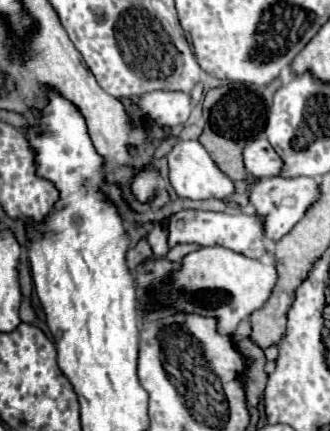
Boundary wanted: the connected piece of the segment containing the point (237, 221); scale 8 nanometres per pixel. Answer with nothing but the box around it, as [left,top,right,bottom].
[166,210,266,258]

